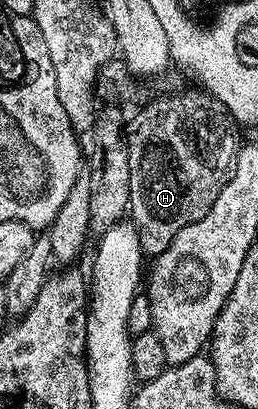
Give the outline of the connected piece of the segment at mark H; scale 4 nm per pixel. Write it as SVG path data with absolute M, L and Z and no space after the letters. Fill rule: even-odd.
M196 93L157 98L127 122L131 168L127 218L137 229L145 256L161 254L187 224L203 220L233 173L238 127L219 100Z

